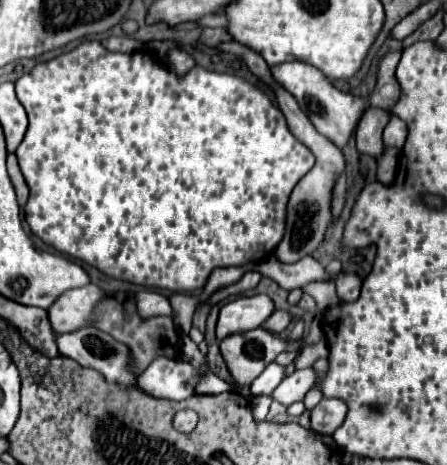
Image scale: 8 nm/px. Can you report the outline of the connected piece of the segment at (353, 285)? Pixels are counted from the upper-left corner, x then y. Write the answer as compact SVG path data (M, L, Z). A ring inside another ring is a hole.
M339 273L335 279L335 287L337 287L337 295L339 301L355 301L359 297L357 291L357 273Z

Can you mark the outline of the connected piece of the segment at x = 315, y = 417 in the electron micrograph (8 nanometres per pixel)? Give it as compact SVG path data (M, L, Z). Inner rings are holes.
M321 399L321 403L311 411L311 429L319 435L333 435L337 427L345 421L347 405L341 399Z

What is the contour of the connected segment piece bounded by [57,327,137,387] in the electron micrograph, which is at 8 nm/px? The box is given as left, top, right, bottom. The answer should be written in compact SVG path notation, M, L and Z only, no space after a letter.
M81 327L77 331L57 335L57 349L61 355L75 359L79 365L101 371L109 381L137 387L137 377L129 371L129 349L123 343L115 341L111 335L107 335L95 327Z

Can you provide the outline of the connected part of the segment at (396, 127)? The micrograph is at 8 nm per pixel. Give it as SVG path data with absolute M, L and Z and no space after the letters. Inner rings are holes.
M391 115L389 123L387 123L387 127L385 127L385 145L387 145L387 147L397 147L397 149L401 149L403 143L405 143L405 139L407 139L407 125L405 125L399 117Z

